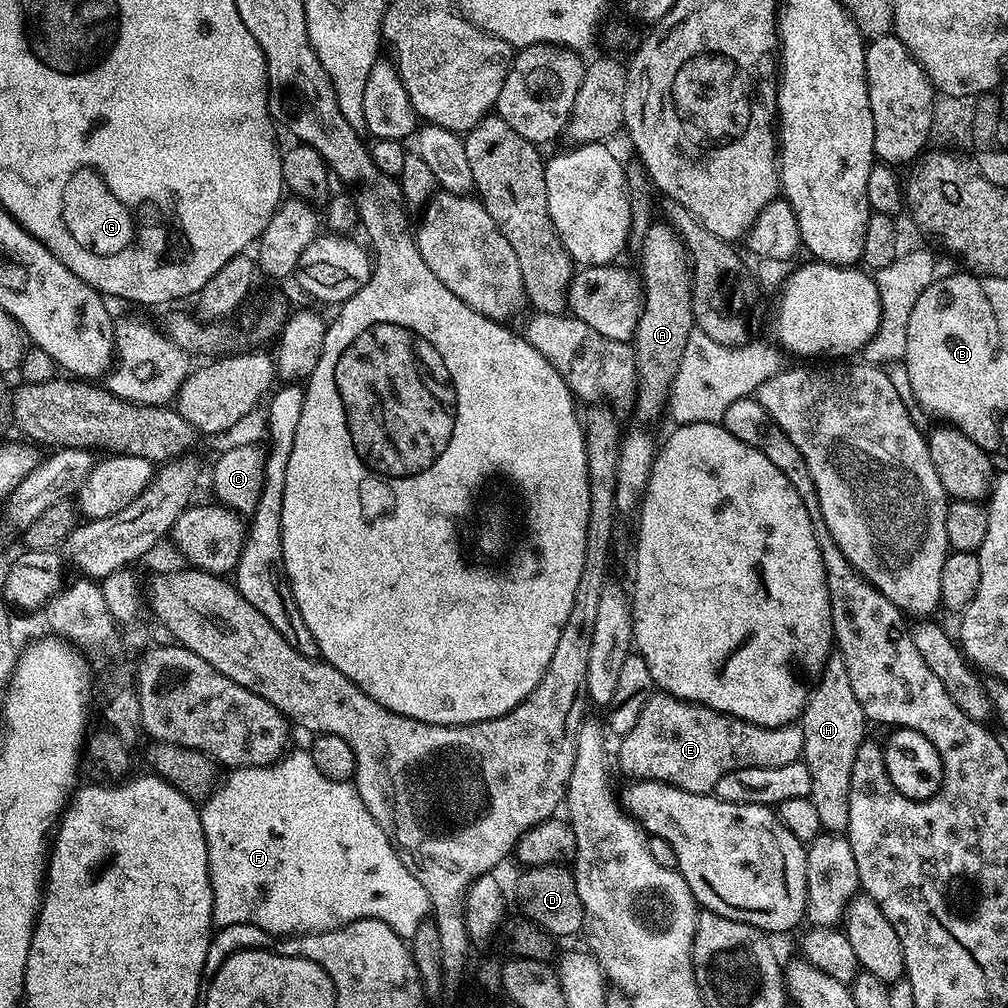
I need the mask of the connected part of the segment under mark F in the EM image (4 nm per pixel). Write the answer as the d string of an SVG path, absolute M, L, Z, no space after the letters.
M311 751L292 752L280 757L274 764L267 764L261 768L237 768L227 773L228 777L221 779L218 786L213 787L212 795L203 801L200 808L200 817L202 818L202 828L206 834L206 842L208 843L208 872L212 875L212 923L217 929L226 926L238 926L239 924L249 924L250 926L258 926L262 930L266 930L277 938L286 936L306 936L310 932L329 932L330 930L338 930L342 926L346 926L355 920L384 920L390 925L399 936L411 938L418 929L423 927L430 916L430 905L426 890L422 890L422 882L418 882L418 878L414 878L414 874L410 874L410 870L406 870L406 866L402 862L402 858L396 854L396 845L393 844L390 837L384 833L382 826L378 826L376 819L370 814L370 810L366 810L366 802L362 802L362 798L358 794L355 783L346 780L331 780L326 778L326 774L322 774L322 770L318 770L318 766L314 766L314 758Z

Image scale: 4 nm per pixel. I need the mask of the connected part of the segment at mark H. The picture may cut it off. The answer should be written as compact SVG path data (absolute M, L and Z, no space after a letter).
M839 654L829 655L821 668L824 669L816 685L807 693L804 711L798 721L804 729L802 763L810 770L810 799L817 810L821 829L840 832L847 829L850 822L850 774L855 755L866 743L866 717L862 706L858 706L858 698L854 698L844 659Z

